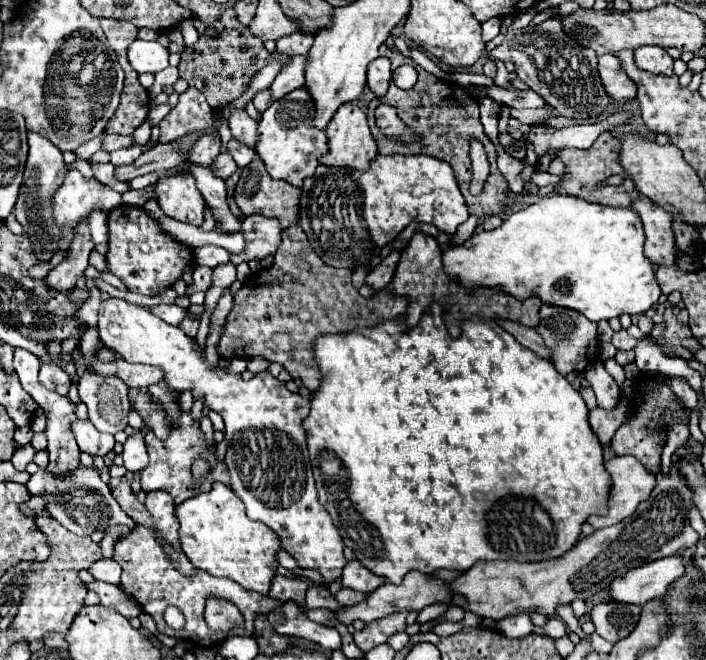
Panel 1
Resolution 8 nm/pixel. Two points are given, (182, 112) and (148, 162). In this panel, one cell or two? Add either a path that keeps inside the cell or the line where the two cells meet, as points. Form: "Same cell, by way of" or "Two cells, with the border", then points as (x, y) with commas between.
Two cells, with the border (159, 143), (173, 143), (173, 141), (178, 141), (180, 138), (185, 137), (185, 135), (190, 134), (190, 132), (197, 131), (199, 133)

